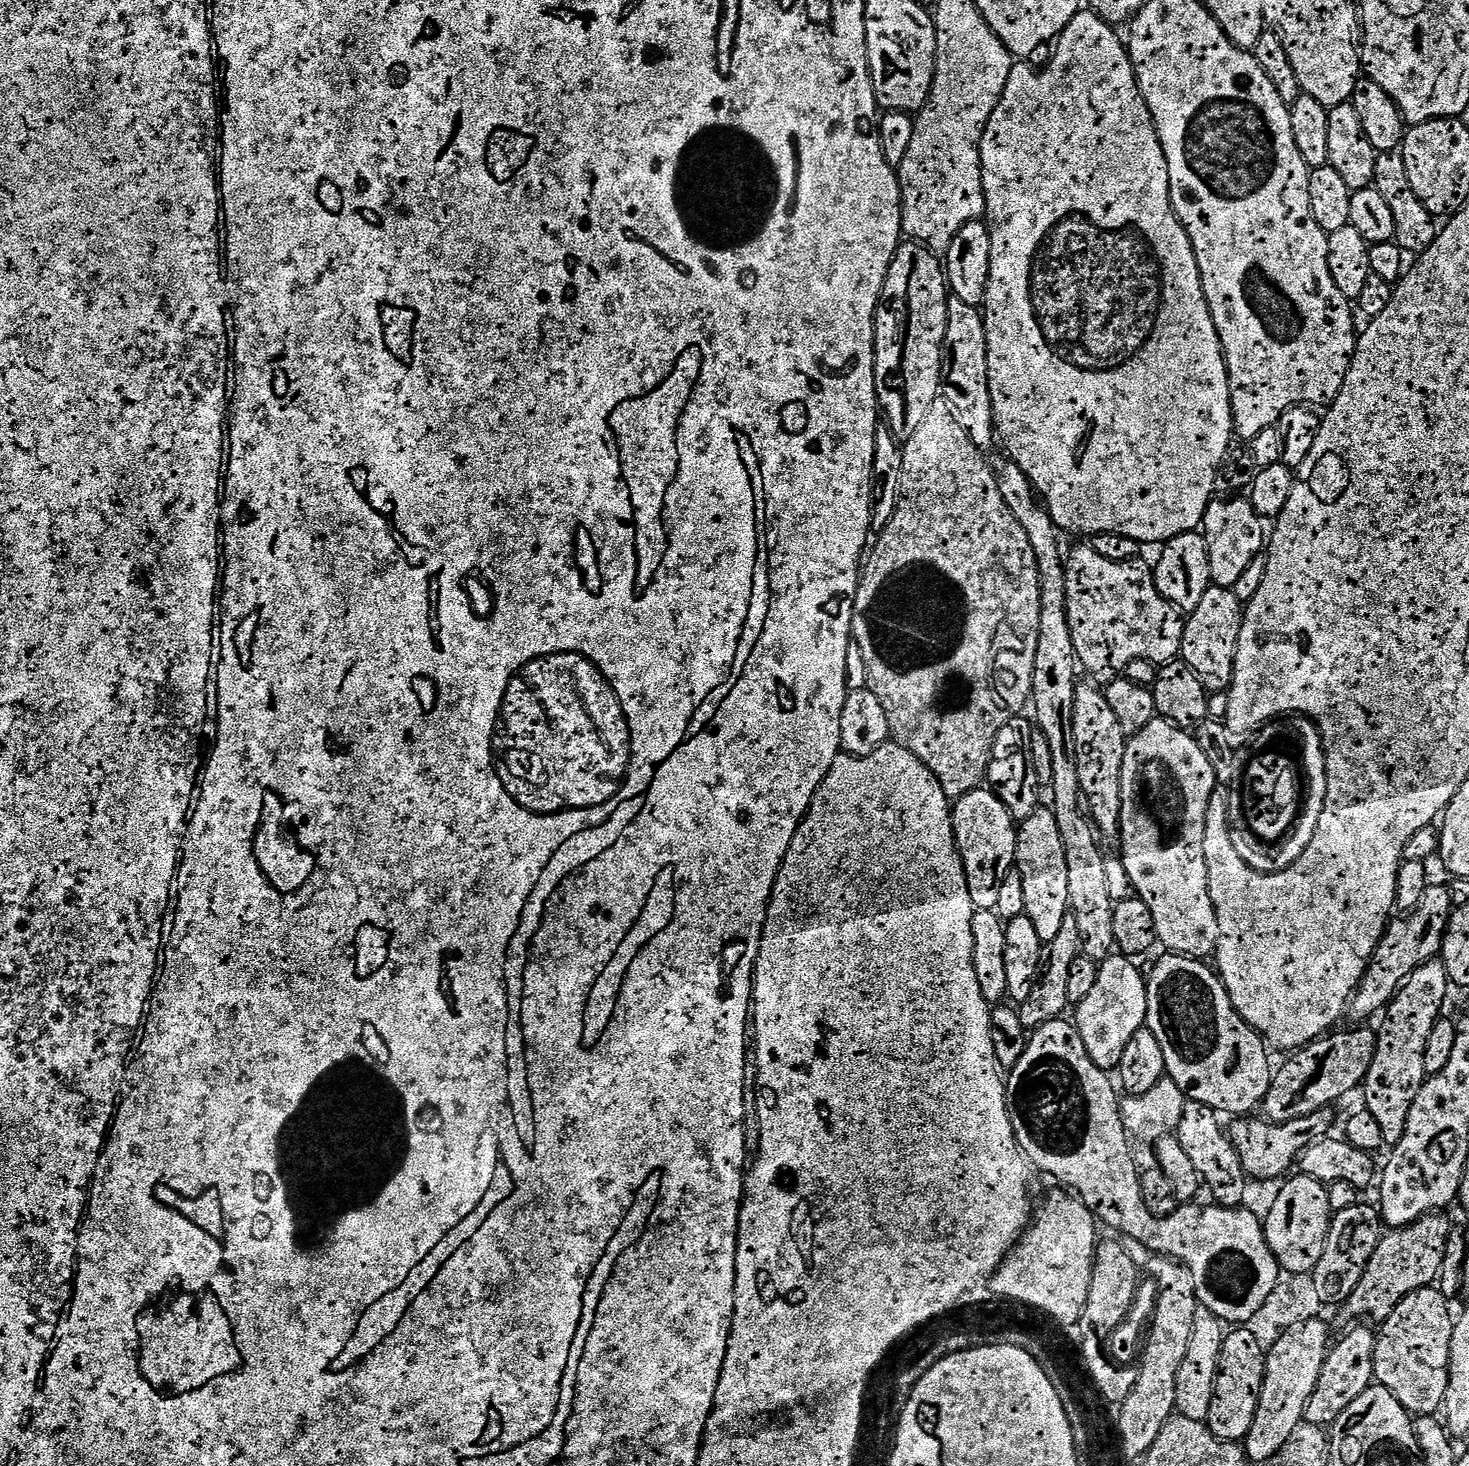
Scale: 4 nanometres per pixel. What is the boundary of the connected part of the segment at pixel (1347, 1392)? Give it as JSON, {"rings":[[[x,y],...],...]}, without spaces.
{"rings":[[[1352,1328],[1340,1341],[1329,1347],[1324,1357],[1322,1374],[1318,1374],[1318,1386],[1314,1386],[1314,1394],[1308,1403],[1306,1420],[1321,1426],[1331,1425],[1333,1420],[1374,1384],[1374,1350],[1377,1333],[1368,1328]]]}

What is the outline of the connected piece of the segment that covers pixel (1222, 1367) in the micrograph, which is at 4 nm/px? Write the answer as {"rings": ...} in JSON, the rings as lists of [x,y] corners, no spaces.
{"rings":[[[1236,1326],[1225,1335],[1224,1346],[1218,1358],[1218,1370],[1214,1378],[1214,1398],[1210,1402],[1208,1411],[1208,1429],[1217,1436],[1219,1440],[1230,1440],[1240,1442],[1247,1437],[1250,1426],[1254,1422],[1254,1414],[1258,1410],[1260,1391],[1264,1385],[1264,1361],[1266,1359],[1265,1345],[1260,1345],[1260,1340],[1251,1332],[1251,1327]]]}

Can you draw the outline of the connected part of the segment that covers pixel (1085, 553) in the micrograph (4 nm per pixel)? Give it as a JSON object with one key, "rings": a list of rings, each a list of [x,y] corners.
{"rings":[[[1076,542],[1069,547],[1068,550],[1068,574],[1067,574],[1067,594],[1068,594],[1068,621],[1070,622],[1070,630],[1074,638],[1074,650],[1076,651],[1076,659],[1088,672],[1100,676],[1103,672],[1116,672],[1112,674],[1120,674],[1127,664],[1132,664],[1135,660],[1149,660],[1155,666],[1163,666],[1172,663],[1173,660],[1180,656],[1180,647],[1182,646],[1182,638],[1184,637],[1185,617],[1174,607],[1168,599],[1162,595],[1156,585],[1156,578],[1151,567],[1143,568],[1140,564],[1123,564],[1120,560],[1111,560],[1108,556],[1103,556],[1096,548],[1091,548],[1091,543]]]}

